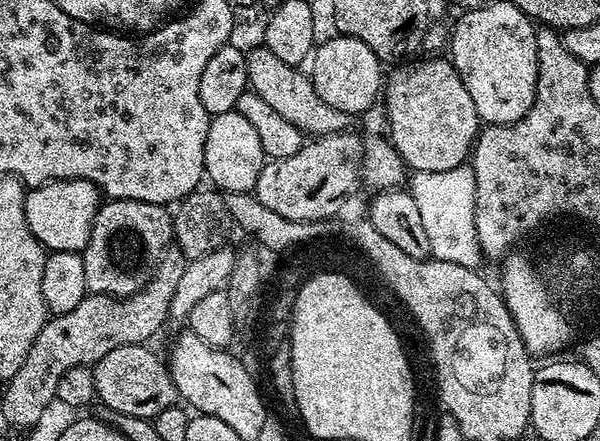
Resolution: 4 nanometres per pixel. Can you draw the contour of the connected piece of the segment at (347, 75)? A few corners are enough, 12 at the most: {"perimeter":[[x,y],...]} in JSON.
{"perimeter":[[331,35],[312,53],[316,94],[347,114],[384,88],[383,61],[364,42]]}

